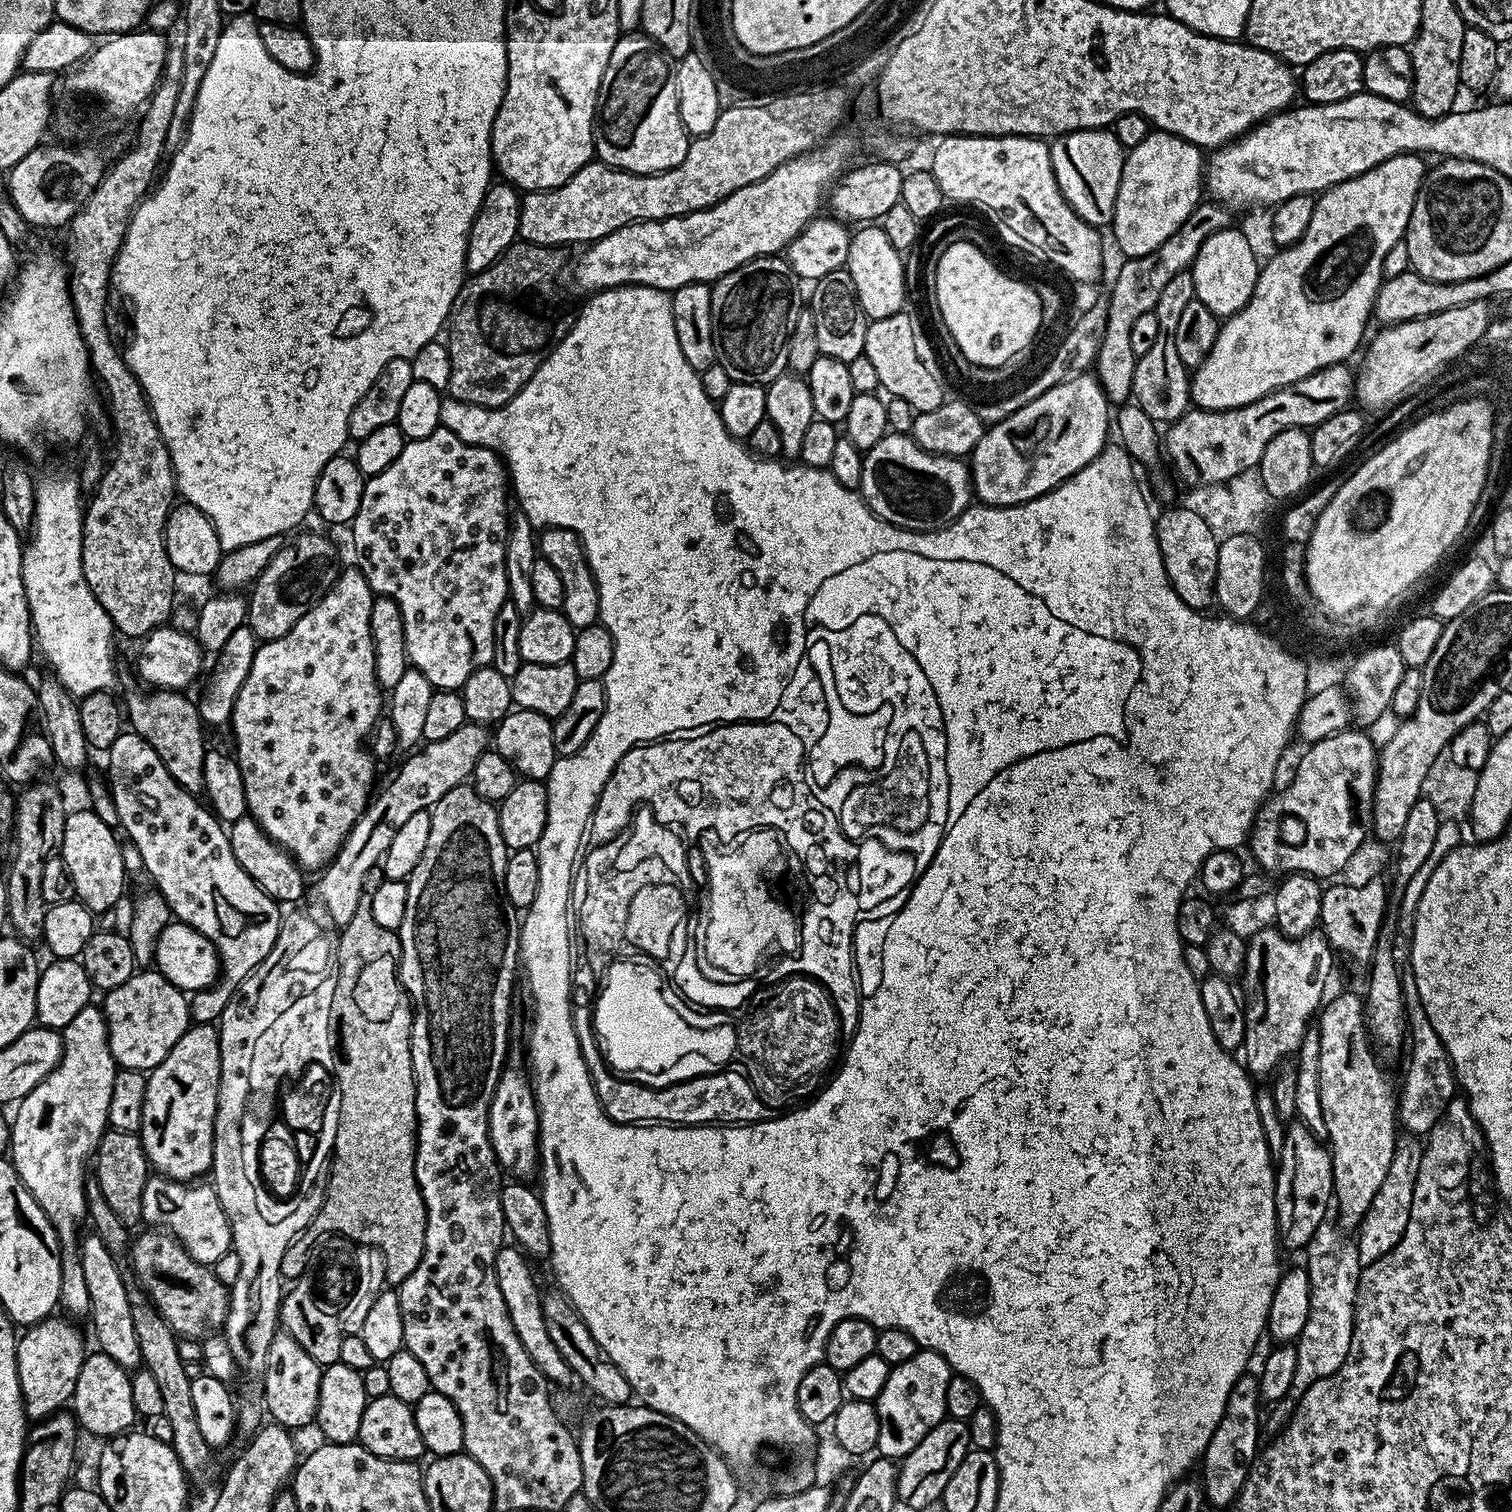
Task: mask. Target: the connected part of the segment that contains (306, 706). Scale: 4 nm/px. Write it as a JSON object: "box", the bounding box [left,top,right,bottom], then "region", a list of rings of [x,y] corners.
{"box":[230,566,382,870],"region":[[[349,566],[337,575],[336,581],[332,583],[332,589],[319,600],[309,612],[282,638],[277,640],[265,640],[257,647],[253,655],[253,664],[250,672],[238,691],[237,700],[234,702],[230,729],[236,735],[236,748],[234,755],[238,766],[242,770],[242,786],[246,786],[246,802],[252,819],[257,820],[262,830],[275,844],[280,845],[288,851],[289,856],[300,865],[301,869],[316,868],[320,870],[327,865],[328,861],[336,855],[348,832],[356,824],[356,820],[370,803],[372,792],[372,779],[376,776],[377,761],[374,759],[369,748],[369,740],[376,727],[377,721],[382,716],[382,689],[376,677],[374,666],[374,642],[370,634],[370,606],[374,593],[372,587],[366,582],[360,569]]]}

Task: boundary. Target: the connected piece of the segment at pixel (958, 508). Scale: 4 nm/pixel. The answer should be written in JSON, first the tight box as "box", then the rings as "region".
{"box":[858,434,974,532],"region":[[[908,434],[886,435],[864,452],[862,482],[858,491],[875,516],[890,522],[896,528],[909,528],[912,532],[936,532],[939,528],[952,524],[974,500],[969,465],[955,456],[933,456],[932,453],[919,448]]]}

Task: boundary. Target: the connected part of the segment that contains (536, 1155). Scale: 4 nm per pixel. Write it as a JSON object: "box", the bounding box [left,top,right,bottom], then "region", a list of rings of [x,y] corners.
{"box":[488,1067,540,1181],"region":[[[505,1067],[498,1078],[488,1111],[488,1137],[501,1169],[517,1181],[535,1177],[540,1163],[540,1110],[527,1071]]]}

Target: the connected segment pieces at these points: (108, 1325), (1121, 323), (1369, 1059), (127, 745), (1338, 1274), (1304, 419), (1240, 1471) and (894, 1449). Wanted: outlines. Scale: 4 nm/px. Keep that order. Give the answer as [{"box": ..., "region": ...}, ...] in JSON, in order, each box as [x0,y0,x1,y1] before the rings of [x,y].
[{"box":[80,1234,141,1370],"region":[[[95,1234],[85,1235],[80,1241],[80,1261],[82,1262],[82,1274],[86,1278],[86,1290],[90,1294],[90,1321],[96,1331],[96,1340],[99,1351],[105,1352],[118,1366],[125,1370],[136,1370],[141,1367],[140,1347],[138,1346],[138,1334],[134,1334],[134,1314],[132,1303],[128,1297],[128,1289],[123,1285],[122,1273],[115,1265],[110,1252],[102,1238]]]},{"box":[1094,202,1233,405],"region":[[[1219,202],[1197,204],[1196,209],[1186,218],[1186,222],[1182,222],[1182,226],[1178,226],[1178,230],[1174,230],[1174,234],[1170,234],[1170,238],[1166,238],[1162,246],[1150,250],[1150,254],[1128,258],[1119,271],[1117,280],[1110,284],[1109,314],[1094,357],[1094,375],[1113,405],[1124,404],[1132,395],[1134,366],[1138,359],[1130,346],[1130,332],[1134,322],[1142,314],[1155,309],[1162,289],[1166,287],[1166,282],[1170,282],[1170,278],[1174,278],[1174,274],[1191,269],[1202,242],[1206,242],[1210,234],[1220,232],[1233,223],[1231,215],[1233,216],[1233,213]]]},{"box":[1318,992,1398,1230],"region":[[[1348,992],[1330,1000],[1318,1013],[1320,1098],[1328,1131],[1326,1144],[1332,1153],[1334,1208],[1340,1211],[1339,1223],[1352,1230],[1370,1209],[1394,1158],[1398,1092],[1395,1087],[1392,1089],[1391,1078],[1380,1069],[1381,1061],[1370,1043],[1363,999]]]},{"box":[106,730,282,1024],"region":[[[131,730],[121,731],[120,737],[106,750],[106,756],[108,756],[108,776],[106,775],[106,783],[111,789],[114,806],[117,807],[118,818],[120,819],[119,827],[121,829],[125,828],[125,830],[128,831],[127,839],[138,850],[143,871],[145,873],[148,871],[149,874],[152,875],[154,882],[152,884],[155,890],[164,896],[165,902],[167,902],[171,908],[171,915],[175,917],[179,923],[189,924],[194,930],[201,932],[202,935],[216,947],[216,954],[220,958],[218,979],[216,983],[212,984],[209,988],[204,988],[200,992],[191,993],[188,1002],[188,1014],[197,1024],[210,1024],[219,1021],[220,1015],[226,1009],[226,1004],[230,1002],[230,998],[239,984],[264,961],[266,954],[270,954],[270,950],[278,938],[278,930],[280,929],[280,921],[282,919],[282,912],[279,912],[281,909],[278,907],[277,901],[271,900],[270,897],[256,885],[254,878],[250,878],[250,874],[246,874],[246,870],[242,870],[238,858],[234,858],[234,854],[230,850],[230,842],[228,841],[225,825],[217,820],[215,815],[213,815],[201,801],[200,805],[199,802],[196,801],[199,799],[197,799],[193,793],[187,792],[182,786],[178,786],[178,782],[174,782],[174,778],[170,778],[170,770],[166,770],[166,766],[162,766],[162,758],[158,758],[158,754],[154,754],[154,750],[141,736],[137,736],[136,733]]]},{"box":[1292,1222,1362,1394],"region":[[[1325,1222],[1318,1226],[1306,1249],[1306,1267],[1312,1289],[1310,1318],[1306,1318],[1302,1334],[1294,1341],[1298,1366],[1294,1366],[1292,1392],[1296,1394],[1306,1391],[1314,1382],[1334,1374],[1340,1369],[1342,1362],[1346,1362],[1346,1354],[1350,1354],[1350,1338],[1356,1317],[1356,1291],[1360,1285],[1362,1267],[1355,1243],[1351,1239],[1348,1241],[1343,1236],[1345,1233],[1333,1224]]]},{"box":[1162,363,1354,489],"region":[[[1347,363],[1326,366],[1290,386],[1279,388],[1258,398],[1258,402],[1250,402],[1241,408],[1231,408],[1225,412],[1205,412],[1203,410],[1185,412],[1167,429],[1169,430],[1168,437],[1165,435],[1162,440],[1163,451],[1166,454],[1168,451],[1168,460],[1172,463],[1173,470],[1176,471],[1175,479],[1177,481],[1180,479],[1189,489],[1206,484],[1224,486],[1240,478],[1244,471],[1255,469],[1260,463],[1266,446],[1270,446],[1270,438],[1274,438],[1274,434],[1282,434],[1282,430],[1291,428],[1311,430],[1326,418],[1330,418],[1330,414],[1343,412],[1353,403],[1354,372],[1348,367]]]},{"box":[1202,1374,1262,1510],"region":[[[1245,1374],[1240,1376],[1238,1382],[1234,1382],[1234,1390],[1230,1390],[1230,1398],[1226,1398],[1226,1410],[1222,1410],[1222,1418],[1218,1422],[1214,1434],[1210,1434],[1210,1442],[1206,1446],[1202,1457],[1202,1468],[1204,1464],[1204,1480],[1202,1479],[1204,1499],[1211,1507],[1213,1504],[1214,1507],[1220,1508],[1220,1510],[1227,1509],[1228,1505],[1236,1501],[1238,1494],[1244,1488],[1246,1478],[1252,1472],[1252,1466],[1256,1463],[1258,1449],[1261,1447],[1260,1404],[1262,1405],[1262,1397],[1260,1395],[1259,1375]]]},{"box":[874,1350,953,1462],"region":[[[917,1350],[914,1358],[889,1367],[886,1386],[882,1386],[882,1394],[874,1401],[880,1419],[876,1452],[881,1457],[897,1462],[903,1460],[926,1438],[931,1428],[945,1420],[946,1386],[950,1386],[953,1375],[952,1367],[942,1354],[927,1350]]]}]

